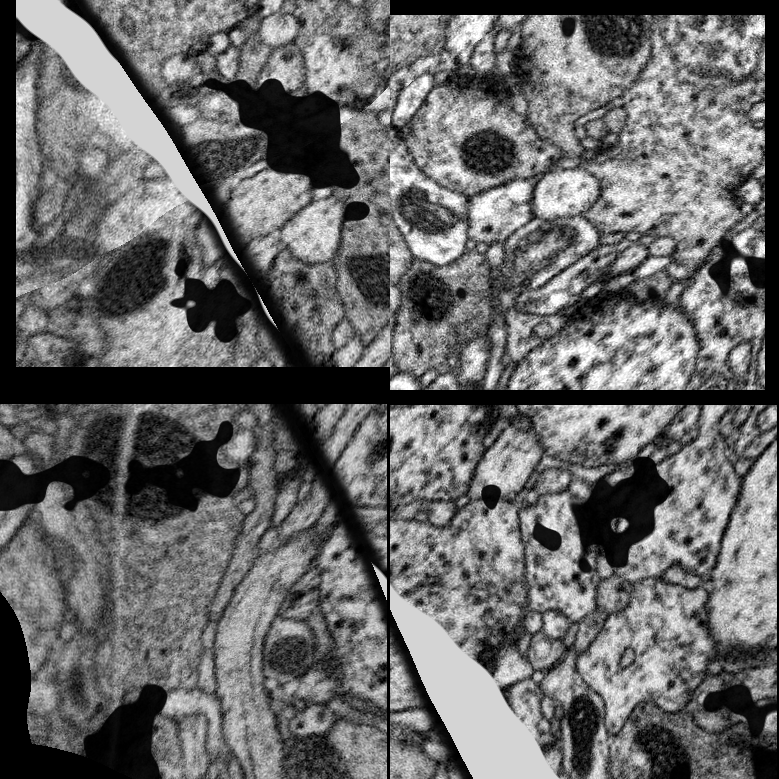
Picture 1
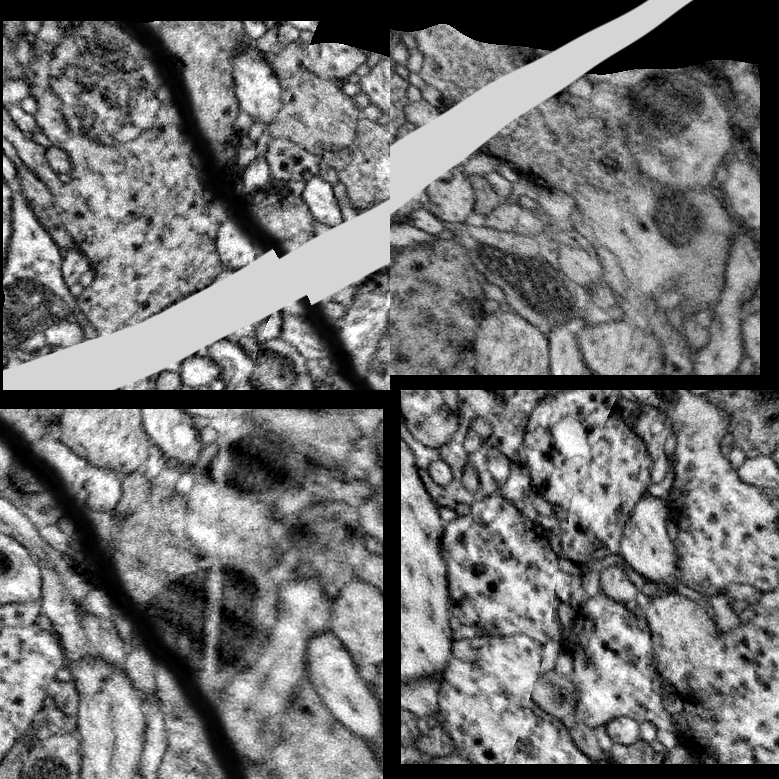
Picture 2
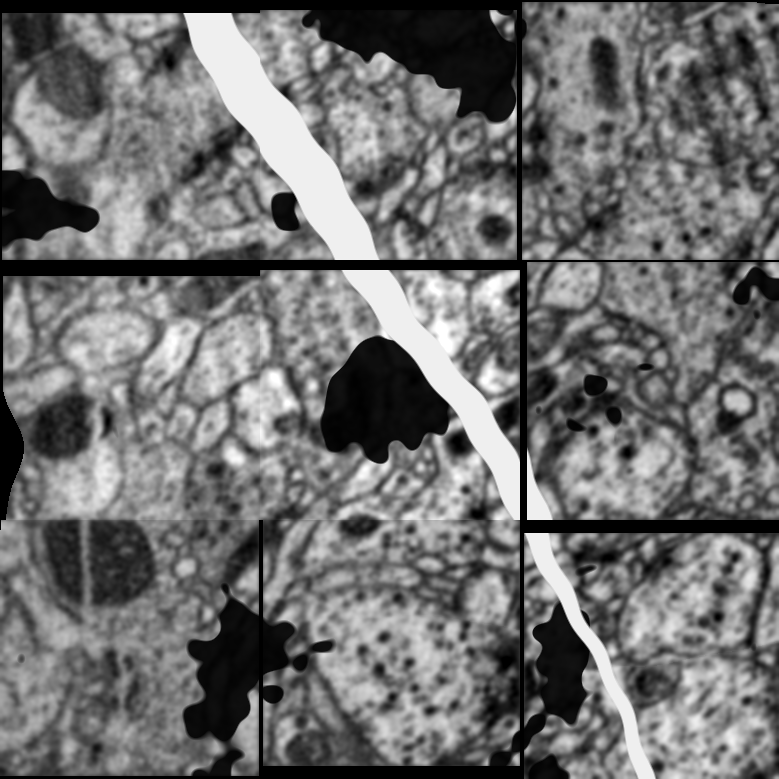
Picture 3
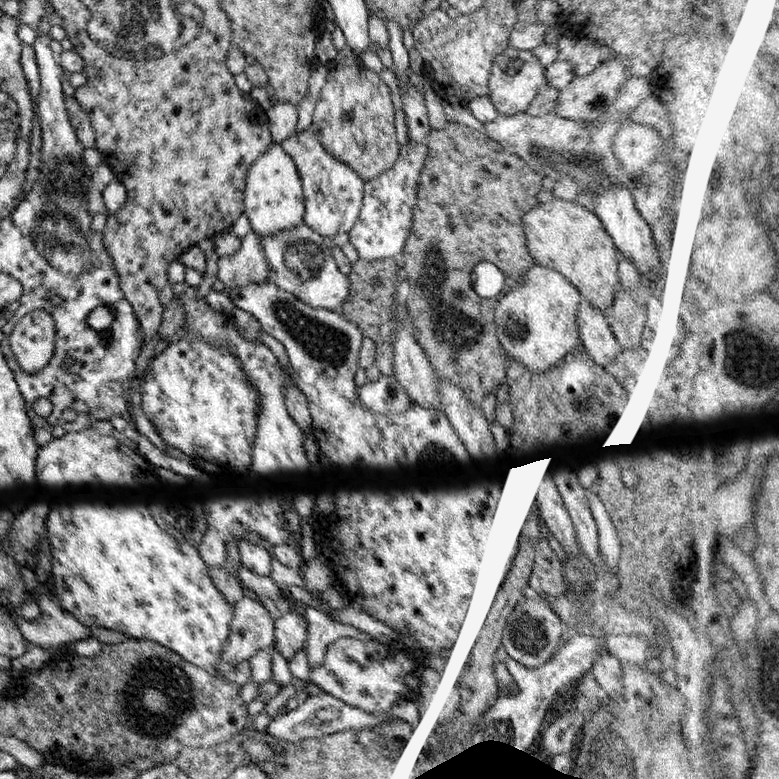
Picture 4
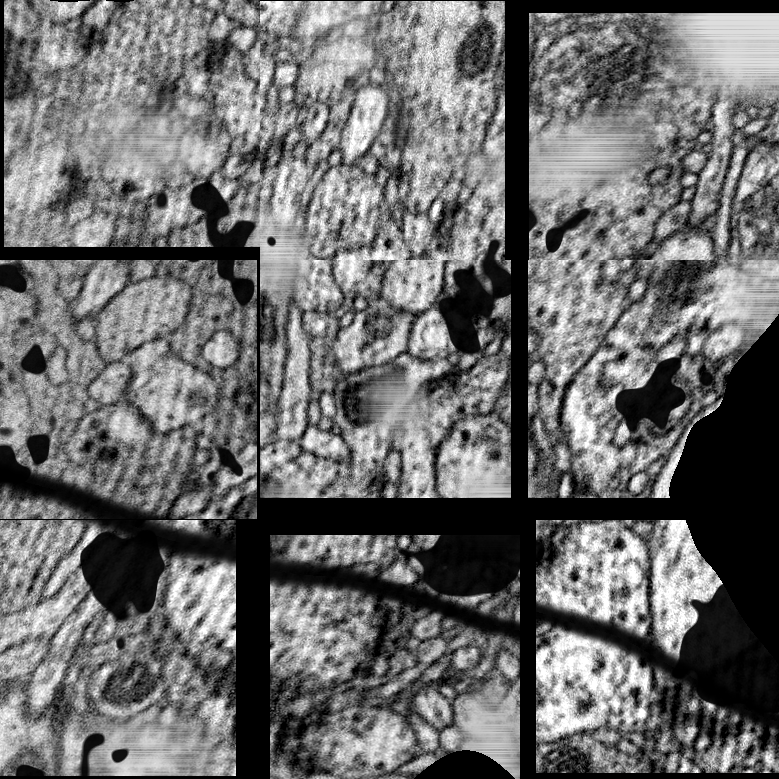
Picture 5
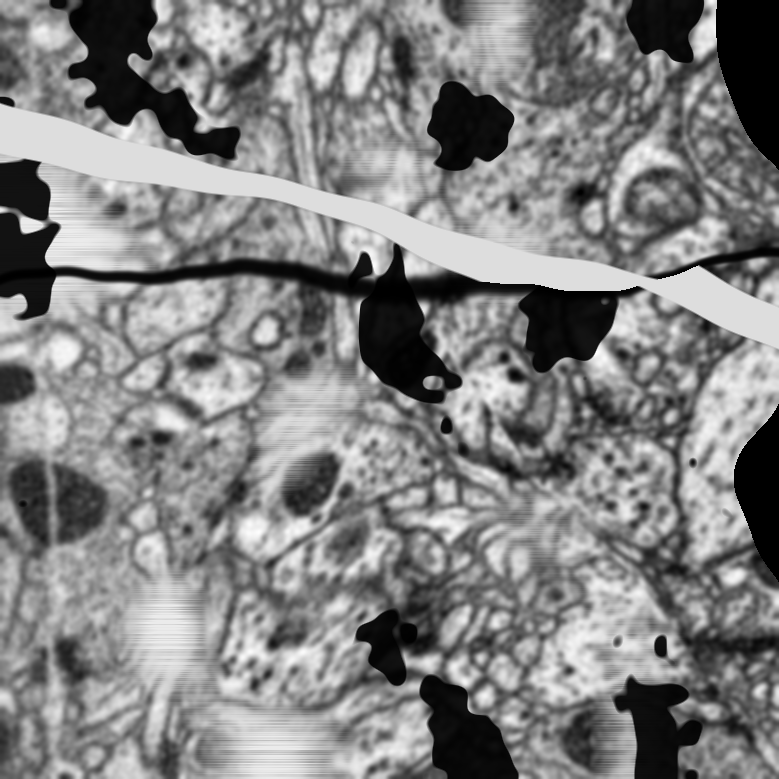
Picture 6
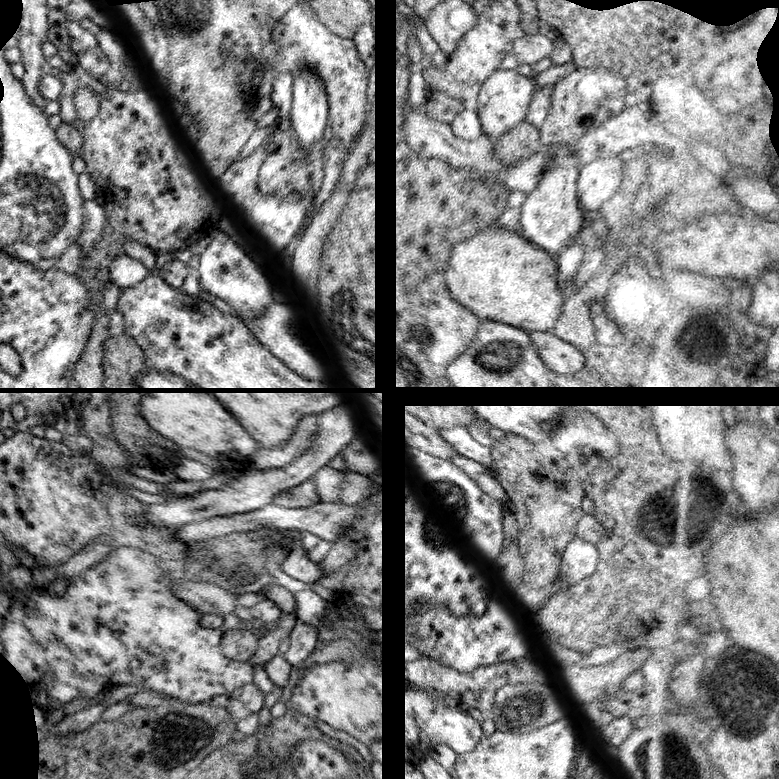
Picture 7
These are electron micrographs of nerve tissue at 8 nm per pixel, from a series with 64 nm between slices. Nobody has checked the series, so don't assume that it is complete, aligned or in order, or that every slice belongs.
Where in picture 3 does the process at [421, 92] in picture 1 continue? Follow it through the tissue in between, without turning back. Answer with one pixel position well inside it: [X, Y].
[433, 169]

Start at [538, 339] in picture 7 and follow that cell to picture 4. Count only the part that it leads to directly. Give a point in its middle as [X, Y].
[592, 335]

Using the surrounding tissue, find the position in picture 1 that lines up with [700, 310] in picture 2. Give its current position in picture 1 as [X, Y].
[58, 167]

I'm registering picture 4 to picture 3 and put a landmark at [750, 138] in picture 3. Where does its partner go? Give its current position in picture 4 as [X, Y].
[96, 31]

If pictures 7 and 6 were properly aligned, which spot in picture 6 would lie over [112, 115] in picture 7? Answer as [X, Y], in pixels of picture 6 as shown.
[579, 121]

